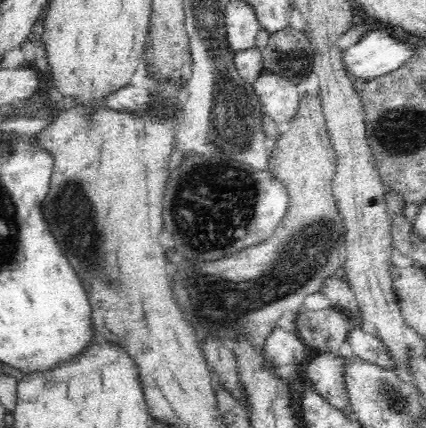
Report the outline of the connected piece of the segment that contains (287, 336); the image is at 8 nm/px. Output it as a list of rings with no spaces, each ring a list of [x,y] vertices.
[[[275,324],[265,339],[264,350],[277,367],[284,364],[297,367],[305,356],[305,347],[307,342],[301,338],[297,328],[281,329],[281,325]]]

